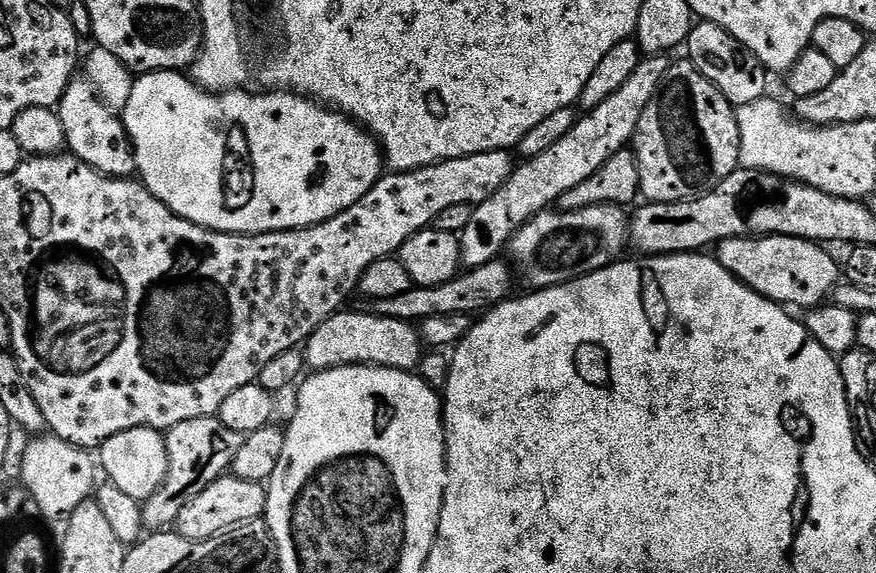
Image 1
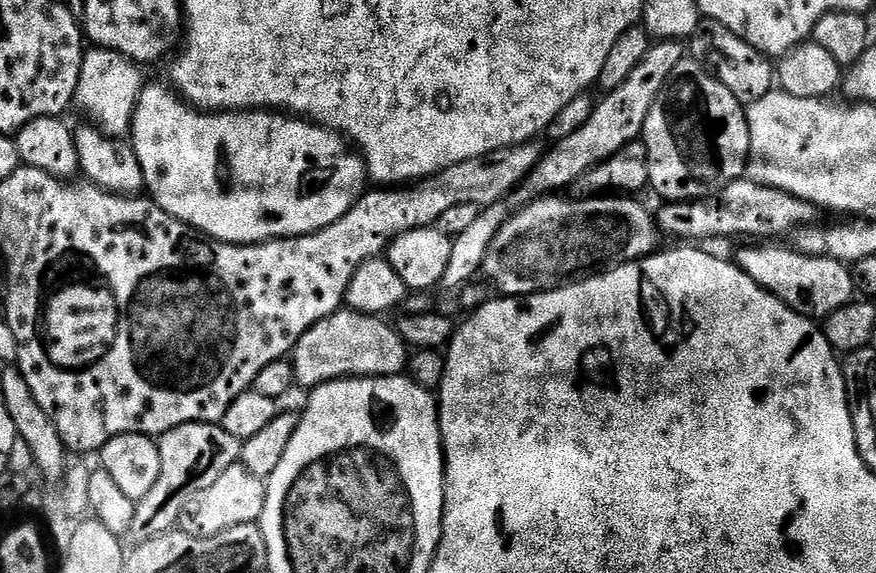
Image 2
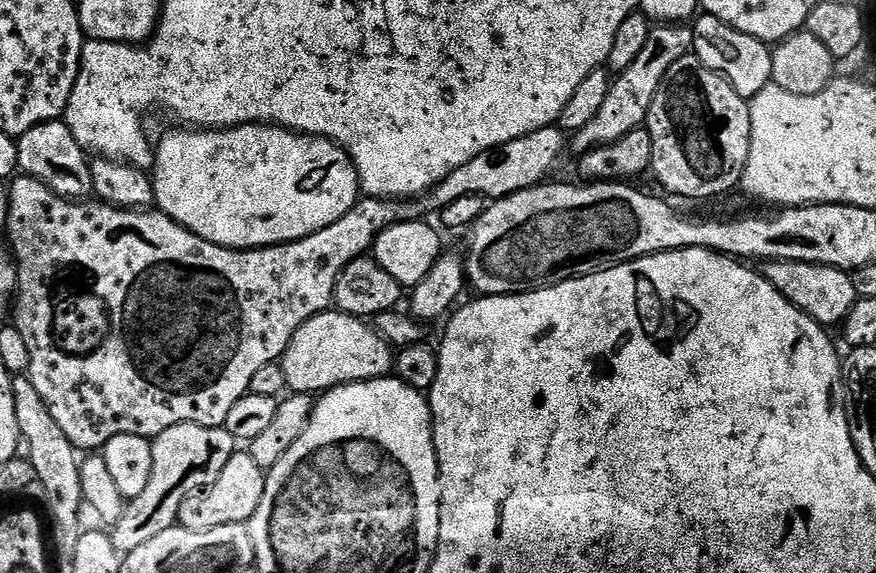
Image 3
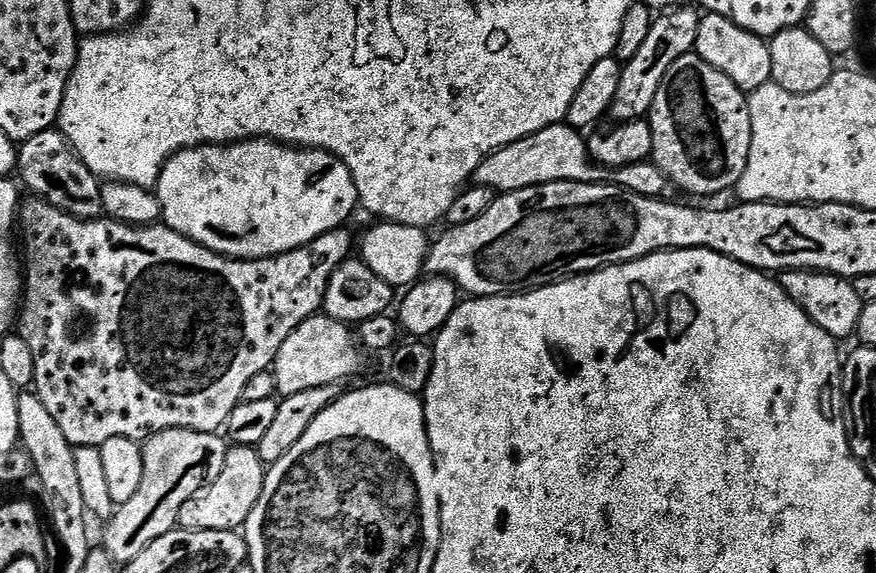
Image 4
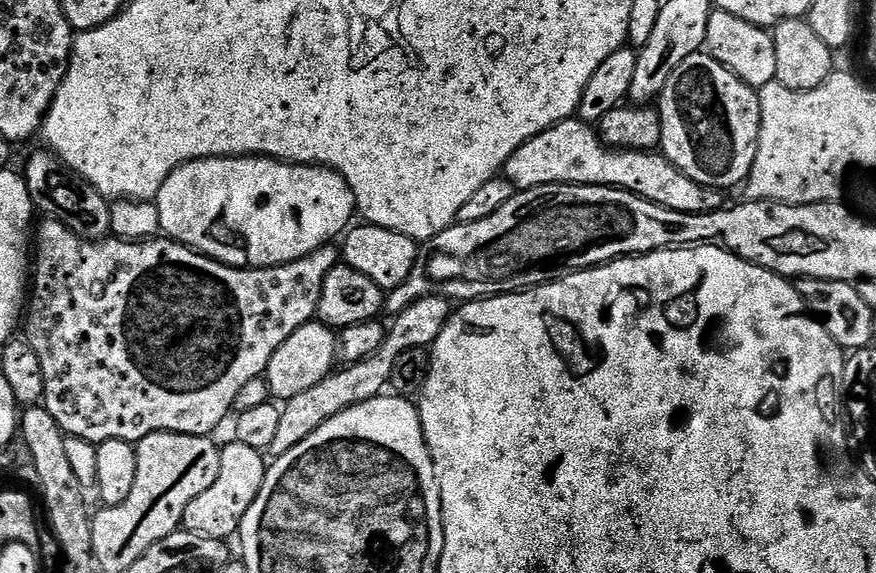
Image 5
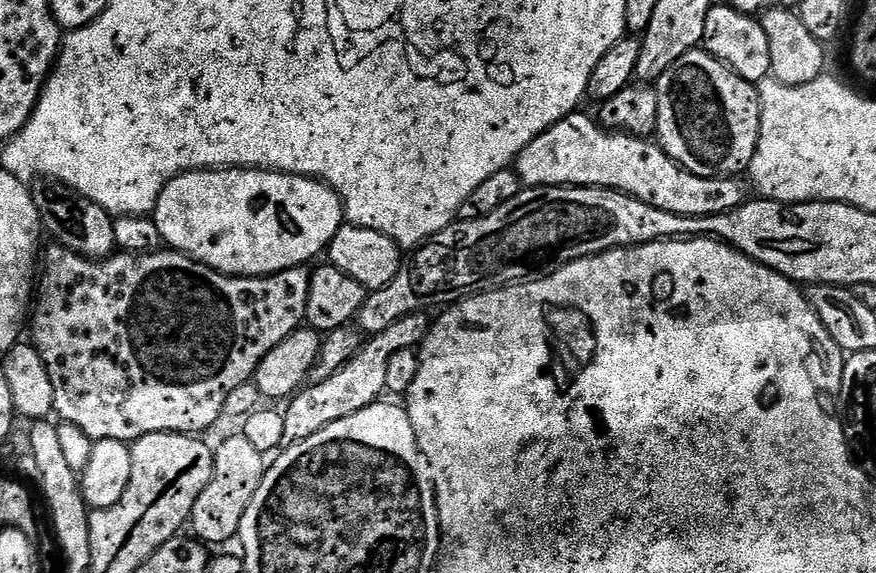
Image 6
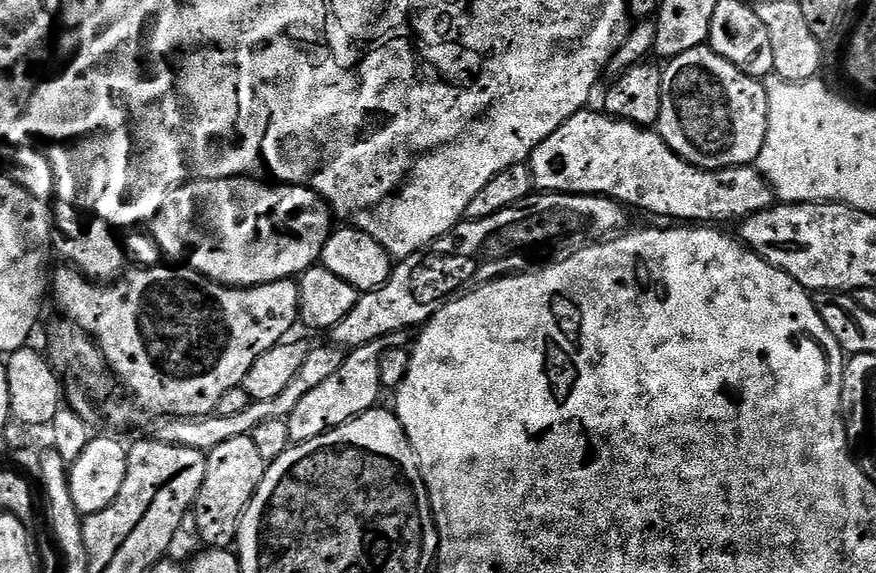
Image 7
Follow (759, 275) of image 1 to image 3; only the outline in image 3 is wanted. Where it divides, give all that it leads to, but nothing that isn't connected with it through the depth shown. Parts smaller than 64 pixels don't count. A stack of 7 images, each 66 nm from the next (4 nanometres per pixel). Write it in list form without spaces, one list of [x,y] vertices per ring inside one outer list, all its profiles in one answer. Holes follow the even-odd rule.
[[[769,260],[763,265],[762,274],[794,307],[803,310],[814,322],[825,326],[843,325],[858,299],[851,275],[842,268],[793,260]]]

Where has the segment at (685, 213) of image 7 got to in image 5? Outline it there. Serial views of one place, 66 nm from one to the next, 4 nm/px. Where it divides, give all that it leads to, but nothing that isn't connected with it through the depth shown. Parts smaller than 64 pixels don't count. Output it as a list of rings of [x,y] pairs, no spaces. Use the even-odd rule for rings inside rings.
[[[578,118],[564,120],[553,128],[540,132],[530,138],[504,163],[503,175],[512,183],[513,189],[537,188],[547,184],[605,184],[608,188],[622,188],[632,192],[663,208],[678,210],[679,212],[713,212],[715,208],[725,207],[725,193],[719,188],[708,188],[705,184],[694,182],[686,178],[663,155],[651,156],[648,150],[609,150],[600,142],[600,137],[589,125],[583,124]]]

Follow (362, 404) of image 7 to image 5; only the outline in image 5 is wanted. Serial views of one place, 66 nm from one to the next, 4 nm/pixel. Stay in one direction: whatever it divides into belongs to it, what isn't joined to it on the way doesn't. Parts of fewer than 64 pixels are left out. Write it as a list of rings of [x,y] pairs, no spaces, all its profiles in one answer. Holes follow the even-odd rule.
[[[439,294],[414,302],[396,315],[393,323],[396,325],[391,325],[382,346],[378,346],[378,354],[357,364],[341,367],[333,371],[331,376],[322,378],[318,386],[310,386],[310,390],[302,394],[294,394],[294,398],[283,401],[278,418],[278,430],[270,449],[271,455],[278,457],[286,454],[286,450],[294,450],[294,446],[298,446],[298,442],[306,442],[306,438],[310,438],[310,434],[314,434],[314,430],[318,430],[322,422],[342,414],[342,410],[350,406],[358,406],[381,395],[390,385],[390,374],[399,356],[406,354],[406,350],[427,349],[436,341],[438,334],[442,334],[449,315],[449,301]]]

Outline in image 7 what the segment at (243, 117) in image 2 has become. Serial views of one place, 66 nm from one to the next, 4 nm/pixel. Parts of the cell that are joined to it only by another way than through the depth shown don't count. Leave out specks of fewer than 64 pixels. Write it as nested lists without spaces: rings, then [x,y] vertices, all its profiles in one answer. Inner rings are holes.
[[[247,176],[218,178],[217,180],[192,180],[189,184],[183,184],[181,188],[173,188],[172,193],[166,198],[166,202],[162,202],[158,214],[150,221],[150,235],[156,239],[158,246],[162,246],[165,257],[169,261],[179,262],[181,265],[193,268],[198,274],[202,274],[219,284],[224,284],[227,288],[253,288],[270,282],[278,282],[279,280],[299,278],[303,272],[319,261],[322,250],[328,241],[328,235],[333,230],[334,217],[328,203],[320,199],[319,194],[316,192],[311,192],[309,188],[303,188],[297,184],[277,184]]]

